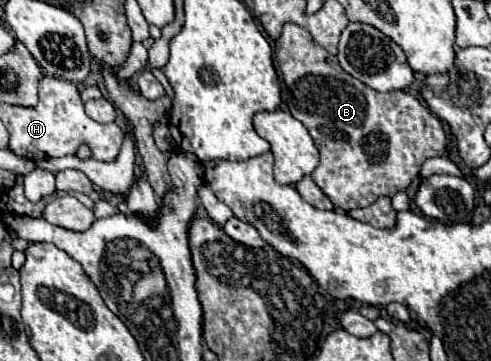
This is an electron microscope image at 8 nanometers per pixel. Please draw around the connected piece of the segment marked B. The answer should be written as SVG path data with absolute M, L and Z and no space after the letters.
M287 23L283 27L281 37L275 41L275 57L279 61L279 69L283 73L283 81L293 95L291 115L299 119L313 137L321 161L319 167L313 171L311 179L315 185L331 199L331 203L343 211L369 207L381 195L393 197L395 193L407 189L419 179L419 167L429 157L439 157L447 149L447 137L439 123L439 119L423 107L411 93L407 91L387 91L379 93L359 79L345 73L335 55L327 53L319 47L311 33L299 25Z

